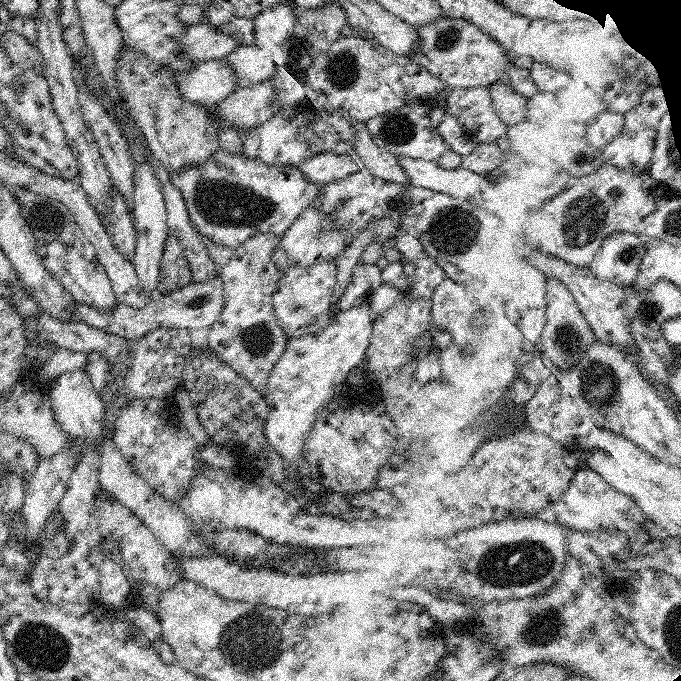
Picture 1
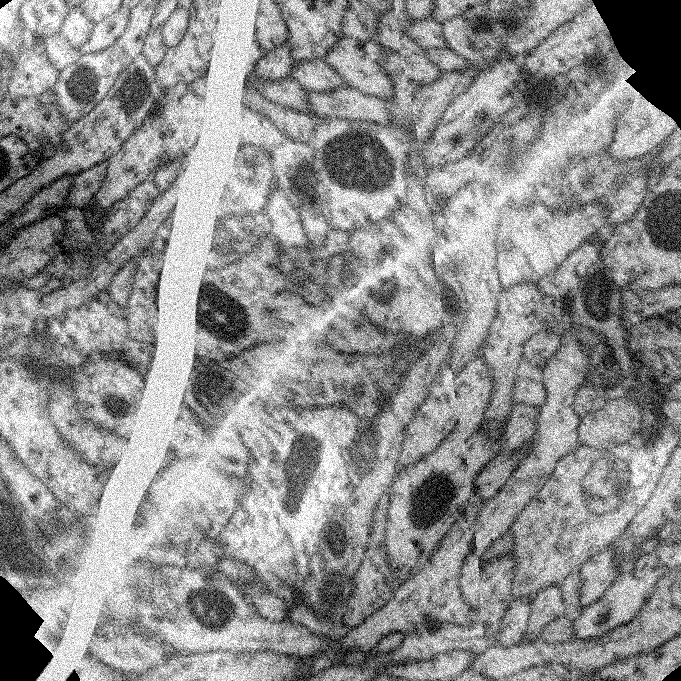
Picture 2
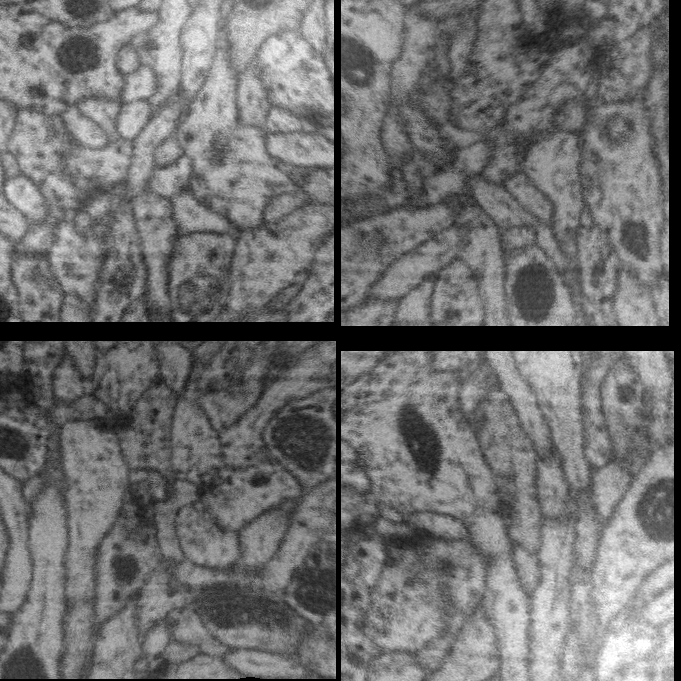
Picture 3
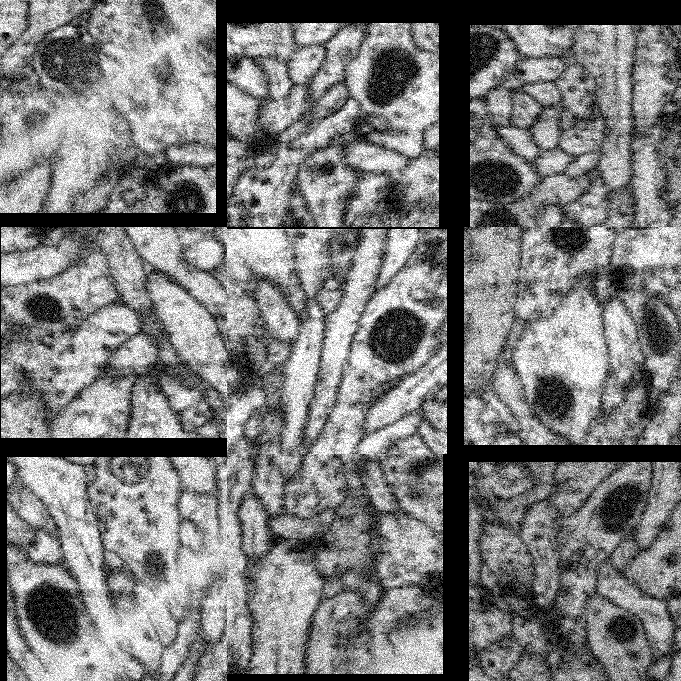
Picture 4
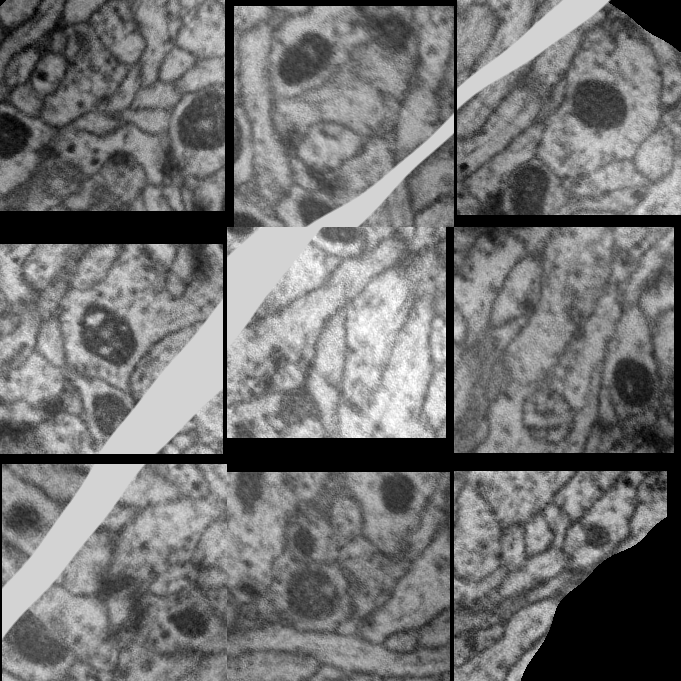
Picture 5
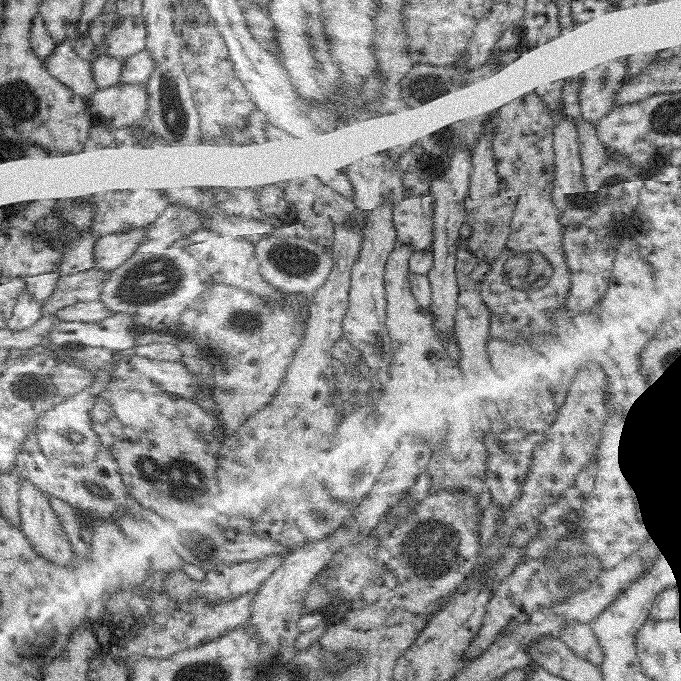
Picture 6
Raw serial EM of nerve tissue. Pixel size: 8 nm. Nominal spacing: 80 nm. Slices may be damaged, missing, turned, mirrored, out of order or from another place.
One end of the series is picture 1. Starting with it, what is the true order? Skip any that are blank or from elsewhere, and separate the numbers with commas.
1, 6, 5, 2, 4, 3

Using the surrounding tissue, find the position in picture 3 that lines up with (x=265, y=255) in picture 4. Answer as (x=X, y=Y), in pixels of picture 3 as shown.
(x=551, y=383)

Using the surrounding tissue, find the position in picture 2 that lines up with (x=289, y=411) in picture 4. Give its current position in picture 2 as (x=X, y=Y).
(x=280, y=674)

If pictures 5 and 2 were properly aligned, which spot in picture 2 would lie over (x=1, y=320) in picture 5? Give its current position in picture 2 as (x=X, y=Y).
(x=75, y=262)

